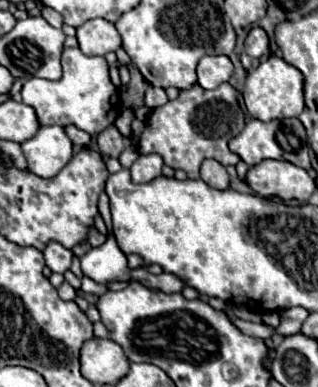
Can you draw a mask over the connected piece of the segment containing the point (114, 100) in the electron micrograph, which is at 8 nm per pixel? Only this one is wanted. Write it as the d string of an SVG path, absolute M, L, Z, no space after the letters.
M74 47L64 49L62 67L64 75L58 81L44 81L38 77L24 81L22 101L36 109L40 125L60 125L60 127L76 125L78 129L90 135L102 133L108 125L116 121L116 117L122 111L120 93L116 93L116 87L110 81L106 59L88 57L80 51L80 47Z

